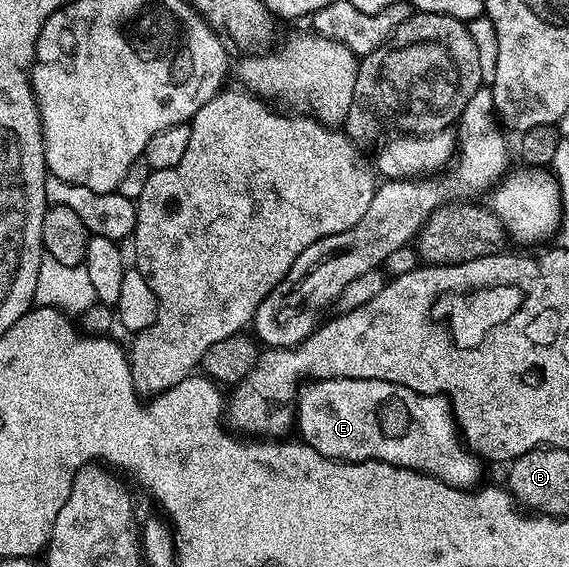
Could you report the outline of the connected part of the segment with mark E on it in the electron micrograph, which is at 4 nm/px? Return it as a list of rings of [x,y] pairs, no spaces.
[[[338,378],[336,380],[310,380],[303,383],[296,393],[296,432],[299,432],[297,435],[300,437],[301,443],[312,446],[320,454],[324,454],[327,460],[344,460],[347,462],[383,460],[401,468],[411,468],[417,472],[422,472],[426,476],[431,476],[448,486],[456,486],[457,488],[473,489],[479,483],[477,480],[481,478],[482,467],[484,467],[483,461],[464,443],[460,435],[460,429],[454,419],[454,410],[450,407],[450,401],[445,396],[425,396],[416,390],[408,390],[408,386],[400,386],[383,380]]]

